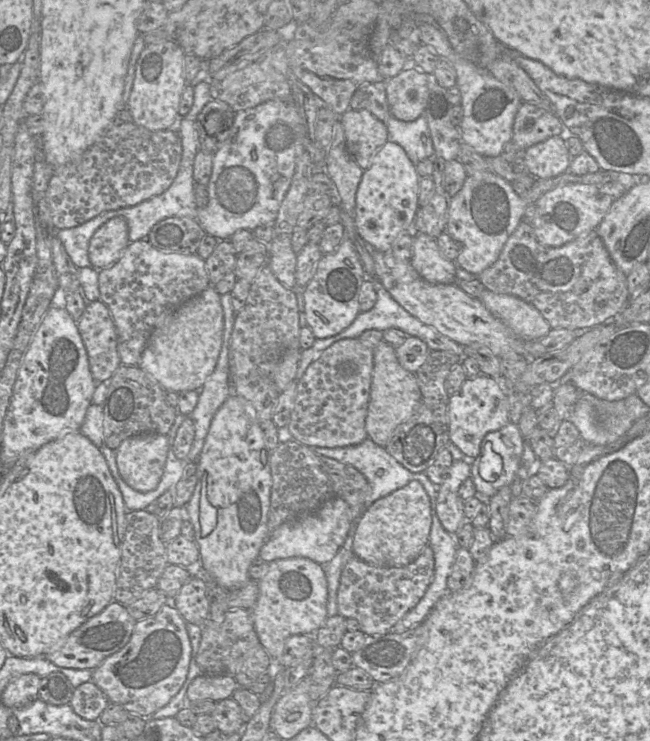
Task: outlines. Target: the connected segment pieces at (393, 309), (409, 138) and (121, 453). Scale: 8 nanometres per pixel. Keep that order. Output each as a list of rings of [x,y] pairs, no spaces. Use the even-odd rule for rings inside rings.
[[[371,279],[371,283],[373,284],[376,293],[376,303],[374,307],[367,312],[360,312],[347,329],[334,336],[335,340],[338,341],[342,339],[359,338],[359,336],[367,330],[378,330],[384,332],[388,329],[399,329],[407,334],[408,337],[413,336],[419,338],[428,346],[429,350],[449,351],[460,356],[463,359],[463,346],[440,334],[434,328],[420,322],[418,319],[410,315],[390,296],[390,294],[386,291],[378,279]]]
[[[391,116],[386,123],[388,141],[399,144],[414,165],[434,155],[434,146],[426,117],[401,121]]]
[[[140,434],[127,438],[115,450],[118,472],[134,490],[152,491],[162,478],[167,453],[167,434]]]

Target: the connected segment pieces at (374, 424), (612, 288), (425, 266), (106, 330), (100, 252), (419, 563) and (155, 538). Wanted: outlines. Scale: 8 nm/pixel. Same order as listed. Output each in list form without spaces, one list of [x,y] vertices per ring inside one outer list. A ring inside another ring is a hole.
[[[382,341],[373,348],[373,358],[374,367],[365,428],[368,437],[385,448],[396,428],[408,421],[418,409],[421,392],[415,373],[405,370],[399,364],[395,347]]]
[[[524,220],[509,236],[498,259],[476,278],[494,293],[513,295],[532,304],[551,328],[558,329],[590,329],[604,324],[618,316],[630,299],[627,275],[613,263],[596,230],[561,247],[550,247],[537,241],[532,226]]]
[[[414,233],[412,267],[419,276],[430,284],[453,284],[456,281],[456,263],[442,256],[436,239]]]
[[[101,300],[88,302],[76,324],[93,379],[96,382],[110,380],[121,361],[116,329],[108,307]]]
[[[115,217],[103,224],[92,236],[88,257],[92,267],[101,270],[112,266],[129,244],[128,225],[124,218]]]
[[[429,544],[423,548],[413,562],[402,567],[376,567],[363,562],[353,555],[341,573],[337,596],[338,613],[344,618],[356,619],[365,635],[390,633],[391,628],[413,609],[424,596],[432,581],[433,574],[434,553]]]
[[[146,510],[128,511],[125,515],[125,533],[117,572],[115,600],[128,605],[141,593],[156,588],[168,565],[166,545],[160,535],[160,519]]]

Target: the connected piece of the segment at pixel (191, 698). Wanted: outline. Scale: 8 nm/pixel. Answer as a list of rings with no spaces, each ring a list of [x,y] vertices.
[[[205,675],[193,679],[188,686],[186,699],[188,702],[213,700],[220,701],[232,696],[238,688],[234,677],[230,675]]]

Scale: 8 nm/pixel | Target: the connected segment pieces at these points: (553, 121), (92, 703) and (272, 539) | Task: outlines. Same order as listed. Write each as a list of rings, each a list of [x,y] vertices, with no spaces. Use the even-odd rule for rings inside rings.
[[[522,102],[514,119],[512,142],[520,151],[565,131],[564,124],[554,112],[536,104]]]
[[[88,681],[74,689],[70,705],[80,717],[96,721],[109,702],[104,692],[95,683]]]
[[[339,498],[325,501],[315,512],[295,521],[288,521],[276,528],[259,551],[259,558],[266,562],[278,559],[302,557],[320,565],[331,561],[343,545],[352,521],[349,519],[349,506]]]

